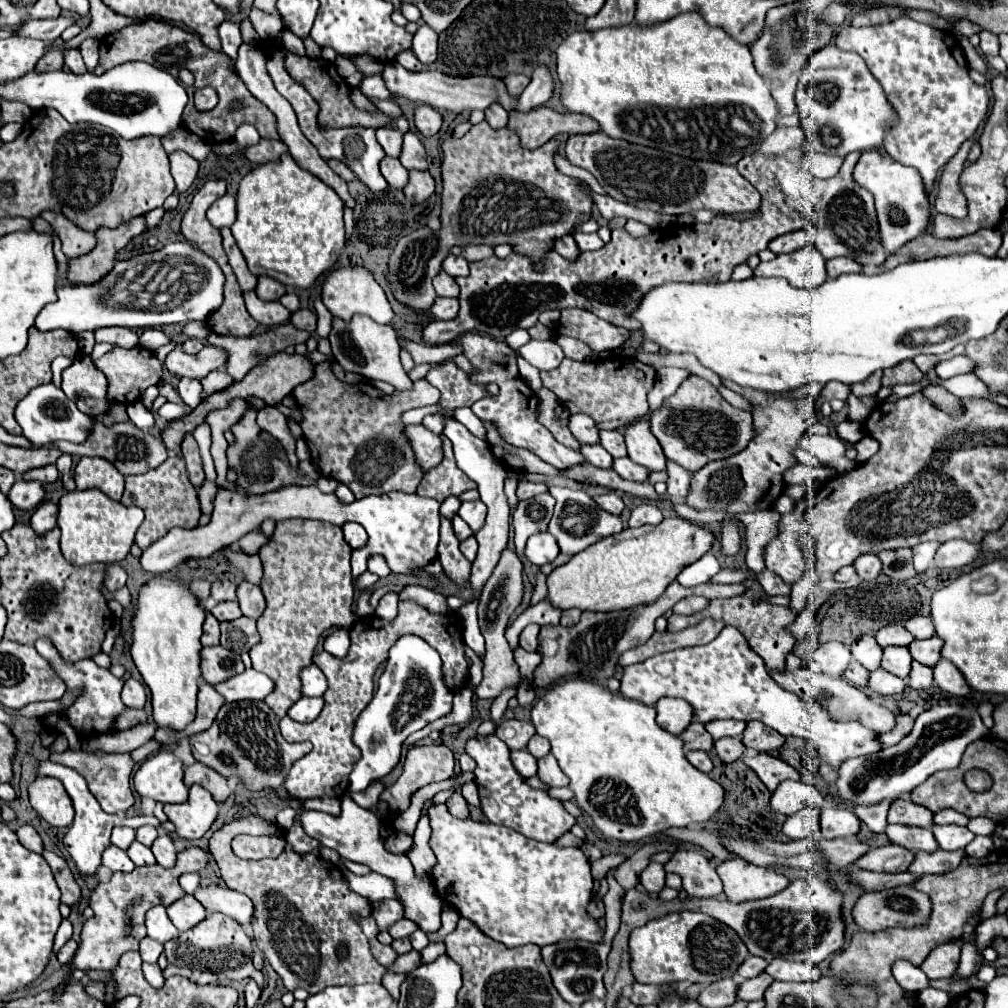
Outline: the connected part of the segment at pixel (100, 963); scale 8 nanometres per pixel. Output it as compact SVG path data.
M189 847L177 855L177 865L171 869L163 869L161 865L145 865L135 867L131 873L113 873L113 877L107 883L101 883L95 887L91 895L91 909L95 911L93 919L87 919L81 929L81 945L59 985L53 989L55 997L69 985L71 973L75 969L103 969L113 971L125 951L139 951L139 943L145 937L145 913L155 905L171 905L177 899L185 897L185 891L181 891L179 877L183 873L199 873L209 865L209 853L201 847Z

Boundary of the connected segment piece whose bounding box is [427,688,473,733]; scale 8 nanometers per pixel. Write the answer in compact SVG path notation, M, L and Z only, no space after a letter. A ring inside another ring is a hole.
M468 688L458 690L454 694L453 711L441 717L427 727L427 733L441 731L448 725L463 725L473 719L473 693Z

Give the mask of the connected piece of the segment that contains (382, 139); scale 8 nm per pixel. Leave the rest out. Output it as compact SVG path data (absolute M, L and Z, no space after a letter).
M379 127L377 129L377 141L383 147L385 155L399 157L401 143L403 143L403 135L395 127Z

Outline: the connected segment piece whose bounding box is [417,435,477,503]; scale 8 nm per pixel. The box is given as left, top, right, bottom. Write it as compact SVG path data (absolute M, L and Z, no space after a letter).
M441 435L441 441L443 441L443 461L437 467L433 467L429 473L425 473L417 489L421 497L431 497L431 499L437 499L439 503L449 495L461 495L463 491L477 489L477 483L471 481L455 465L453 451L451 447L447 447L445 435Z

